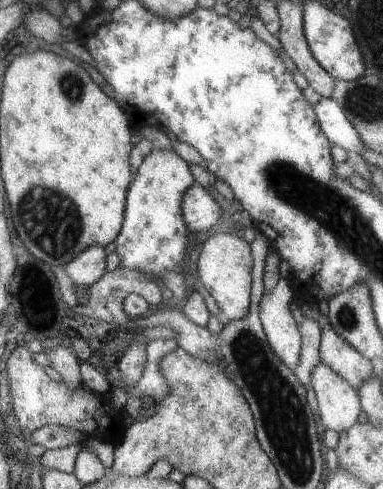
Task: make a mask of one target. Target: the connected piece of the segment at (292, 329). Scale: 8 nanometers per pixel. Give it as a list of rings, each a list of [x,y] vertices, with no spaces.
[[[280,278],[277,285],[271,291],[263,291],[259,303],[260,319],[273,352],[281,359],[281,362],[291,370],[297,366],[302,343],[302,336],[298,324],[289,309],[291,301],[296,299],[289,280]]]

